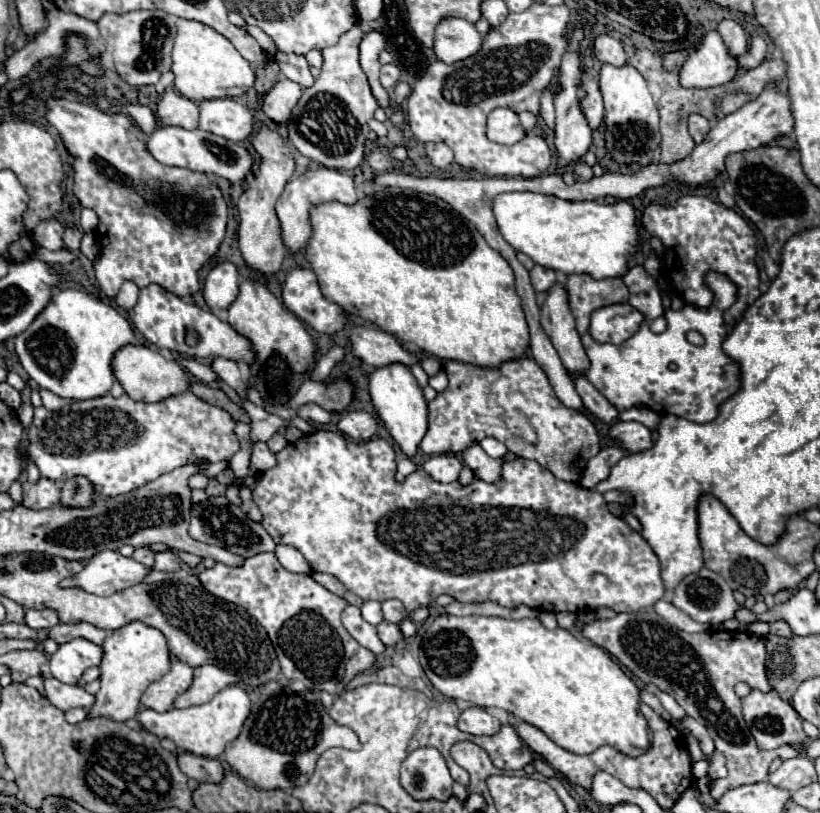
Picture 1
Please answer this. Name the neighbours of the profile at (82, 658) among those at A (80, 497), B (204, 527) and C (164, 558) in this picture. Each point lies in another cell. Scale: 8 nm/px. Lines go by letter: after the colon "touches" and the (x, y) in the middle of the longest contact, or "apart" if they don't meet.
A: apart
B: apart
C: apart

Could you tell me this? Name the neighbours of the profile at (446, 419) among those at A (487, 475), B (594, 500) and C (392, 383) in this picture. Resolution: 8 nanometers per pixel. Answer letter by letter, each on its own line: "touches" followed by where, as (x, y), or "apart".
A: touches (468, 447)
B: touches (547, 469)
C: touches (427, 424)

